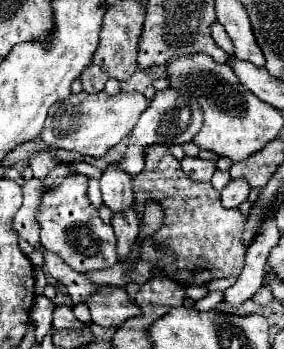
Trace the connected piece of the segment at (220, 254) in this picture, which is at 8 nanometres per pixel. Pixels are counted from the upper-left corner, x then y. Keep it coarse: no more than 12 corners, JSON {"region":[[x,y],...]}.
{"region":[[165,146],[133,178],[137,214],[165,224],[93,284],[145,284],[153,266],[183,286],[240,275],[245,214],[223,208]]}

